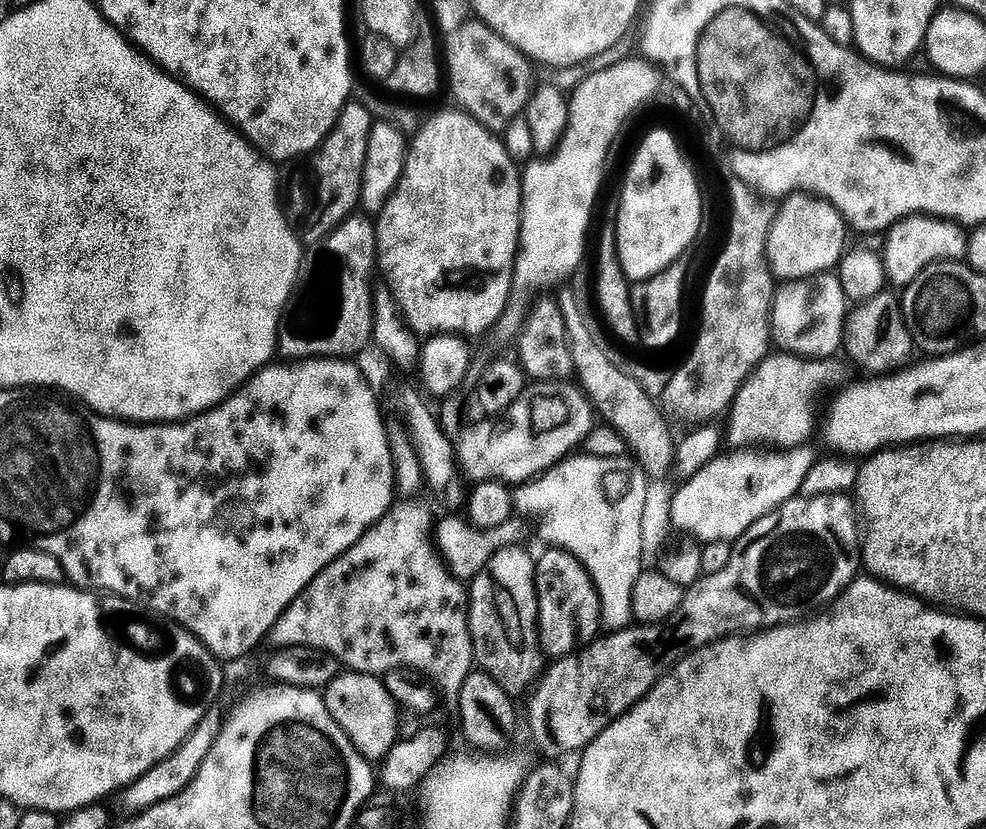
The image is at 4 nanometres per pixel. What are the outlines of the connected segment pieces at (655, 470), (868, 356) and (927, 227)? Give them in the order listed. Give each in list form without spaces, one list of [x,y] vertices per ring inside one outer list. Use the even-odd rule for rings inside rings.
[[[561,287],[556,294],[563,321],[566,322],[568,343],[571,346],[572,365],[579,385],[593,403],[599,415],[608,420],[611,427],[627,442],[629,449],[638,456],[639,467],[652,480],[665,479],[673,469],[676,440],[672,438],[670,428],[662,416],[663,411],[657,401],[646,394],[632,378],[611,365],[607,352],[594,341],[593,332],[585,322],[581,308],[577,304],[575,289]]]
[[[881,294],[867,303],[851,309],[848,322],[844,325],[843,351],[868,374],[892,374],[909,363],[914,345],[912,332],[902,311],[902,304],[889,294]]]
[[[918,215],[907,220],[899,220],[893,228],[888,229],[888,241],[885,242],[884,248],[882,247],[884,272],[888,276],[888,284],[897,284],[900,288],[906,287],[907,284],[915,285],[929,271],[927,268],[939,260],[963,261],[968,250],[968,236],[959,231],[963,232],[955,223],[939,218]]]

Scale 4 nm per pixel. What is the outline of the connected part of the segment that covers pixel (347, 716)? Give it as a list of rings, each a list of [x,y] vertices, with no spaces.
[[[348,670],[331,680],[328,687],[323,689],[322,695],[334,722],[342,726],[352,745],[364,755],[365,760],[383,761],[398,743],[398,733],[402,727],[401,713],[396,699],[388,693],[388,687],[381,677]]]

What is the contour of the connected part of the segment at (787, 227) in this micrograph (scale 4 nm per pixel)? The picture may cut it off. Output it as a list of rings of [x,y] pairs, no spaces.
[[[793,194],[781,204],[768,235],[768,267],[773,277],[787,282],[831,273],[846,252],[846,225],[840,211],[830,201],[811,194]]]

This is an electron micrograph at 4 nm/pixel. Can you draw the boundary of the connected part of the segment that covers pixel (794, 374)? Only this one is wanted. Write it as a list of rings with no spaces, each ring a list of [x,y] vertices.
[[[771,353],[740,388],[728,414],[734,432],[726,432],[726,438],[742,442],[746,448],[764,441],[776,448],[801,445],[802,406],[810,405],[819,392],[826,374],[824,367],[823,363],[788,353]]]

